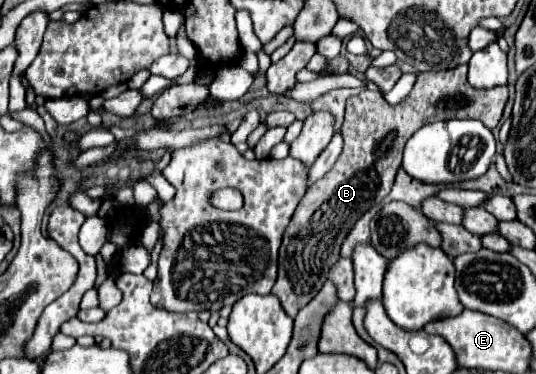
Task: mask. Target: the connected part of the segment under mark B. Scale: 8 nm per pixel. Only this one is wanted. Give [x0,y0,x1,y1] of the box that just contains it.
[272,64,508,316]

